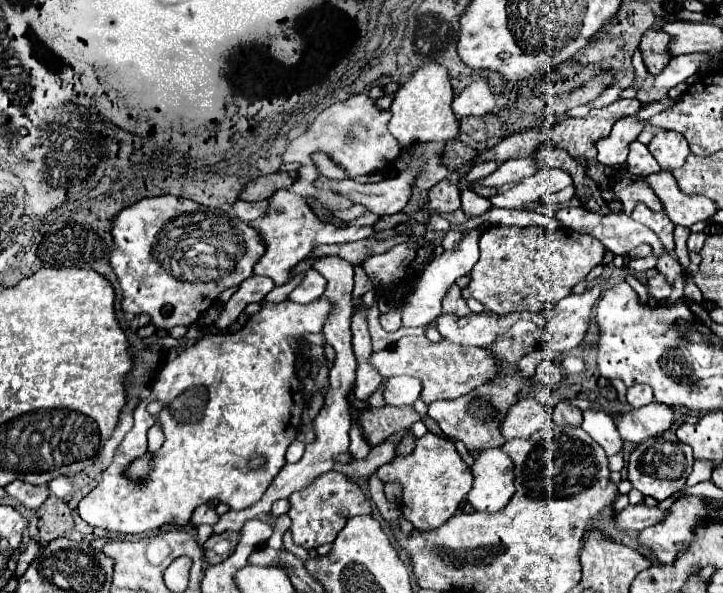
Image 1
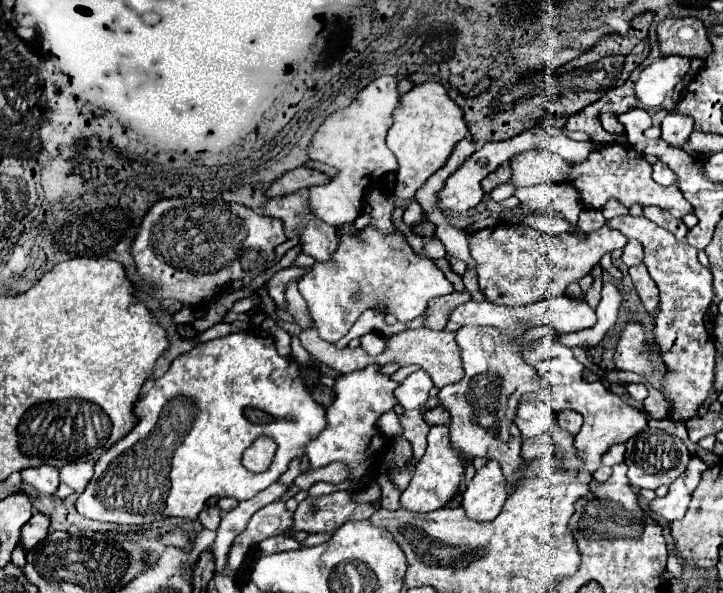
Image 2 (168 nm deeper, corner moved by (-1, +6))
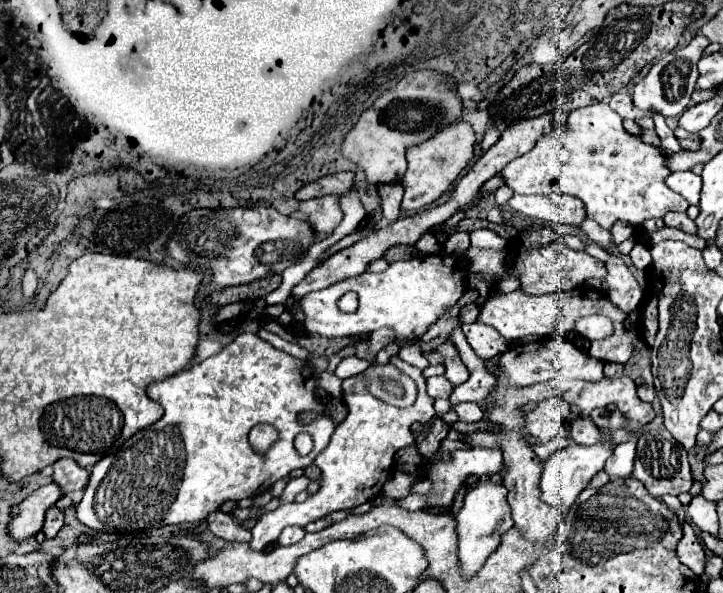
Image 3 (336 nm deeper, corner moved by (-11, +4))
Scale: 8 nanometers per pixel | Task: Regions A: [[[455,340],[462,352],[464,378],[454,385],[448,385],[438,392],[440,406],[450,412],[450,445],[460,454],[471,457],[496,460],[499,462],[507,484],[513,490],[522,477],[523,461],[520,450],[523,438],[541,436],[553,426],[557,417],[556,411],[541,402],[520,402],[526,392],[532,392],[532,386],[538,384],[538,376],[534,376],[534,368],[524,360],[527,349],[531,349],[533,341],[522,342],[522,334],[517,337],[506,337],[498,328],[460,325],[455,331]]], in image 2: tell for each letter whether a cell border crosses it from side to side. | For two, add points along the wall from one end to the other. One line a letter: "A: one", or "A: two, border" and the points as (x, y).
A: two, border (519, 400), (513, 423), (523, 437)

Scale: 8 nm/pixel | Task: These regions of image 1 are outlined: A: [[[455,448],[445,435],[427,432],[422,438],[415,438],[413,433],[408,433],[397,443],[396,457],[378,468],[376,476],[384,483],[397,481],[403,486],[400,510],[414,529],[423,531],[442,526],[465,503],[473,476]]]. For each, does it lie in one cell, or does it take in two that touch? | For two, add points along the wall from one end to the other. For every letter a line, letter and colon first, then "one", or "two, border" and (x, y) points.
A: two, border (416, 438), (414, 448), (409, 453), (396, 456)

